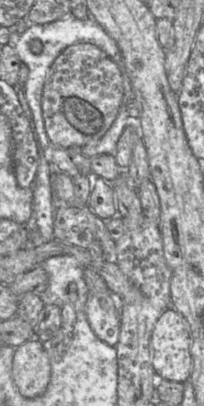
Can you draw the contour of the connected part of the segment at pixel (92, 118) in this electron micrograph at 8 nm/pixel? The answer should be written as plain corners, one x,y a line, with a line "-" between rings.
92,43
66,47
50,66
42,92
42,116
49,142
68,148
98,141
115,121
123,95
121,71
104,51

